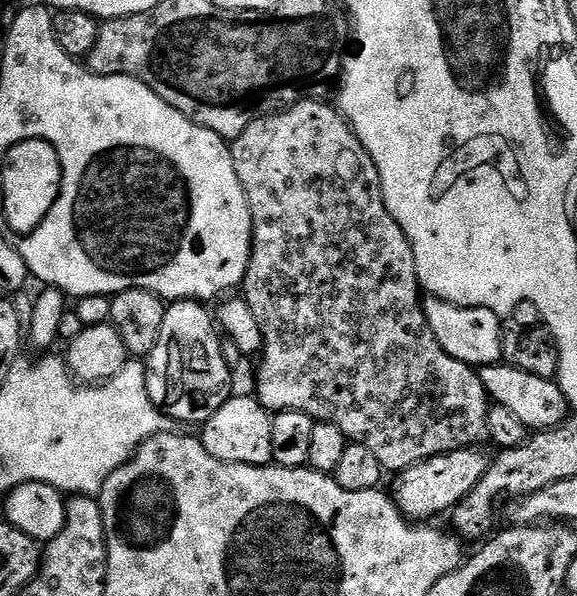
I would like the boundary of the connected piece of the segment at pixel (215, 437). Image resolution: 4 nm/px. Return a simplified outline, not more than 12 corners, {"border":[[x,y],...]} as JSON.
{"border":[[228,398],[202,423],[209,456],[270,466],[272,415]]}

